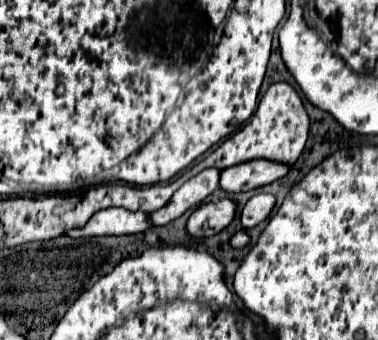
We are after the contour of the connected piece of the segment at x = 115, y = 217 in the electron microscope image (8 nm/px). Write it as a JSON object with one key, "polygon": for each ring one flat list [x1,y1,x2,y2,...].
{"polygon":[[105,208,91,216,91,220,83,228,73,228,67,232,71,238,79,236,121,236,121,234,137,234,145,232,151,224,147,222,145,212,129,212,125,208]]}

